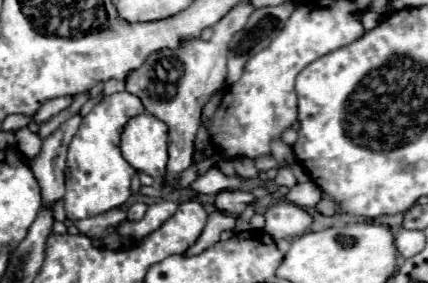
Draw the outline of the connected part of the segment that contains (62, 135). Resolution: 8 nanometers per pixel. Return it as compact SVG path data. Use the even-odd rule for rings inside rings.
M76 115L60 125L48 139L42 143L42 151L32 161L32 173L42 189L42 203L52 205L56 199L64 197L64 167L66 167L66 149L78 131L82 117Z

